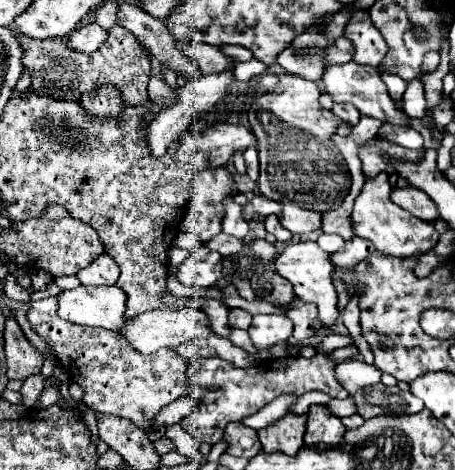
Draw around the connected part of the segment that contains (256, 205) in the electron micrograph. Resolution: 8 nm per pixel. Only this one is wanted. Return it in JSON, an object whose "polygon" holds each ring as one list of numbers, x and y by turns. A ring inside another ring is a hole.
{"polygon":[[255,196,255,198,253,198,253,202,251,202,251,206,253,206,255,214,261,214,261,216,275,214,275,212,279,212,279,208,281,208,281,204,279,204,279,202,271,202,271,200,263,198,263,196]]}

